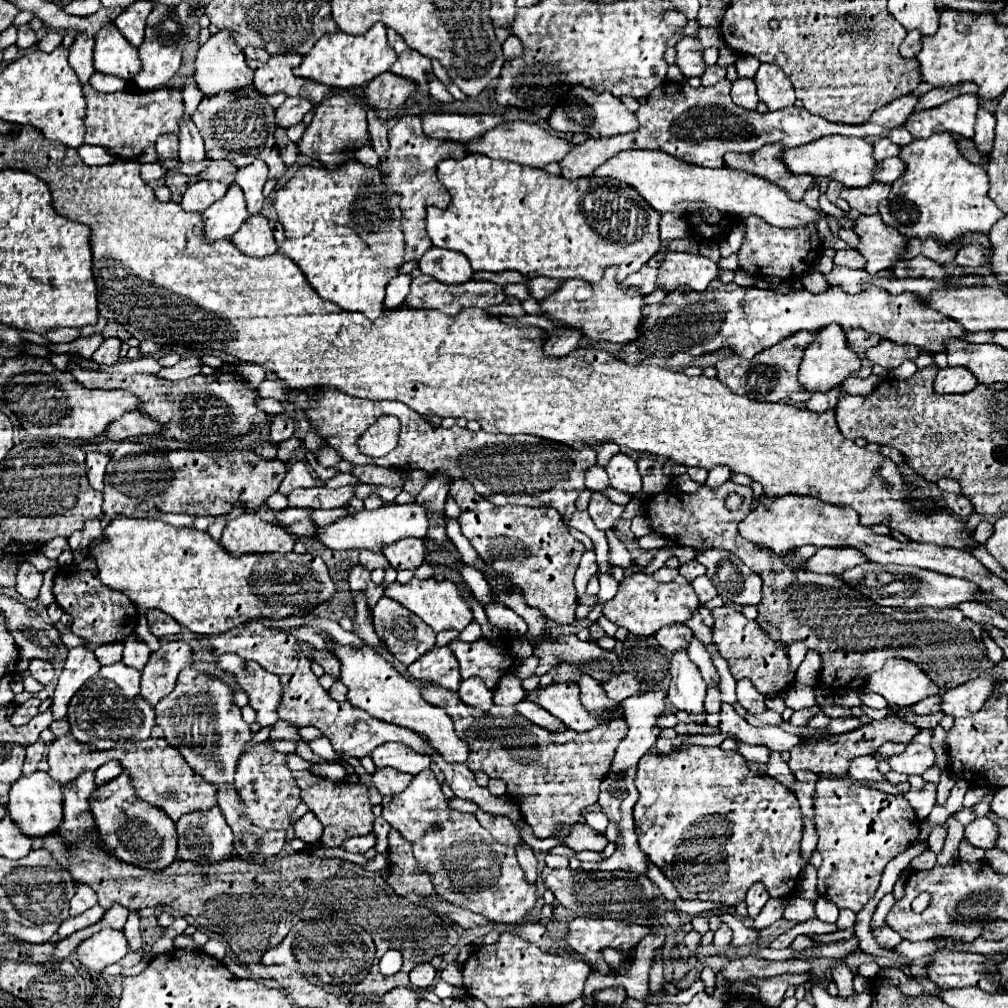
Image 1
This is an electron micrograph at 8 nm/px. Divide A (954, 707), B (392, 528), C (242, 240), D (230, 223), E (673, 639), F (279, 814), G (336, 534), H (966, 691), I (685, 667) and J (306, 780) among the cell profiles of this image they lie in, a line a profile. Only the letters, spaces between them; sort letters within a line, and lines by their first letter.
A H
B G
C
D
E
F
I
J

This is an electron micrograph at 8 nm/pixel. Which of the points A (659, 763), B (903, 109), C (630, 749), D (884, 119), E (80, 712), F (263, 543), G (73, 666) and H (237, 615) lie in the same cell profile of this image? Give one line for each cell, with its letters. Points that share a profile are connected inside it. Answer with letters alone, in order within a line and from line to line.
A
B D
C
E
F
G
H

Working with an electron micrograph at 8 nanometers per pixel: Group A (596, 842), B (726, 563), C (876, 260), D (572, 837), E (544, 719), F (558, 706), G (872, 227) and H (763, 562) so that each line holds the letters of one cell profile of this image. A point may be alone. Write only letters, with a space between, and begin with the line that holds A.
A D
B
C G
E
F
H

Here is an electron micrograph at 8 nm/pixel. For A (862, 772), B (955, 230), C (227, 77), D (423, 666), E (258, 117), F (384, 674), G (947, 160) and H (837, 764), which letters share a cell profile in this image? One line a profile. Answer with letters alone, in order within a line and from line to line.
A
B G
C
D
E
F
H

